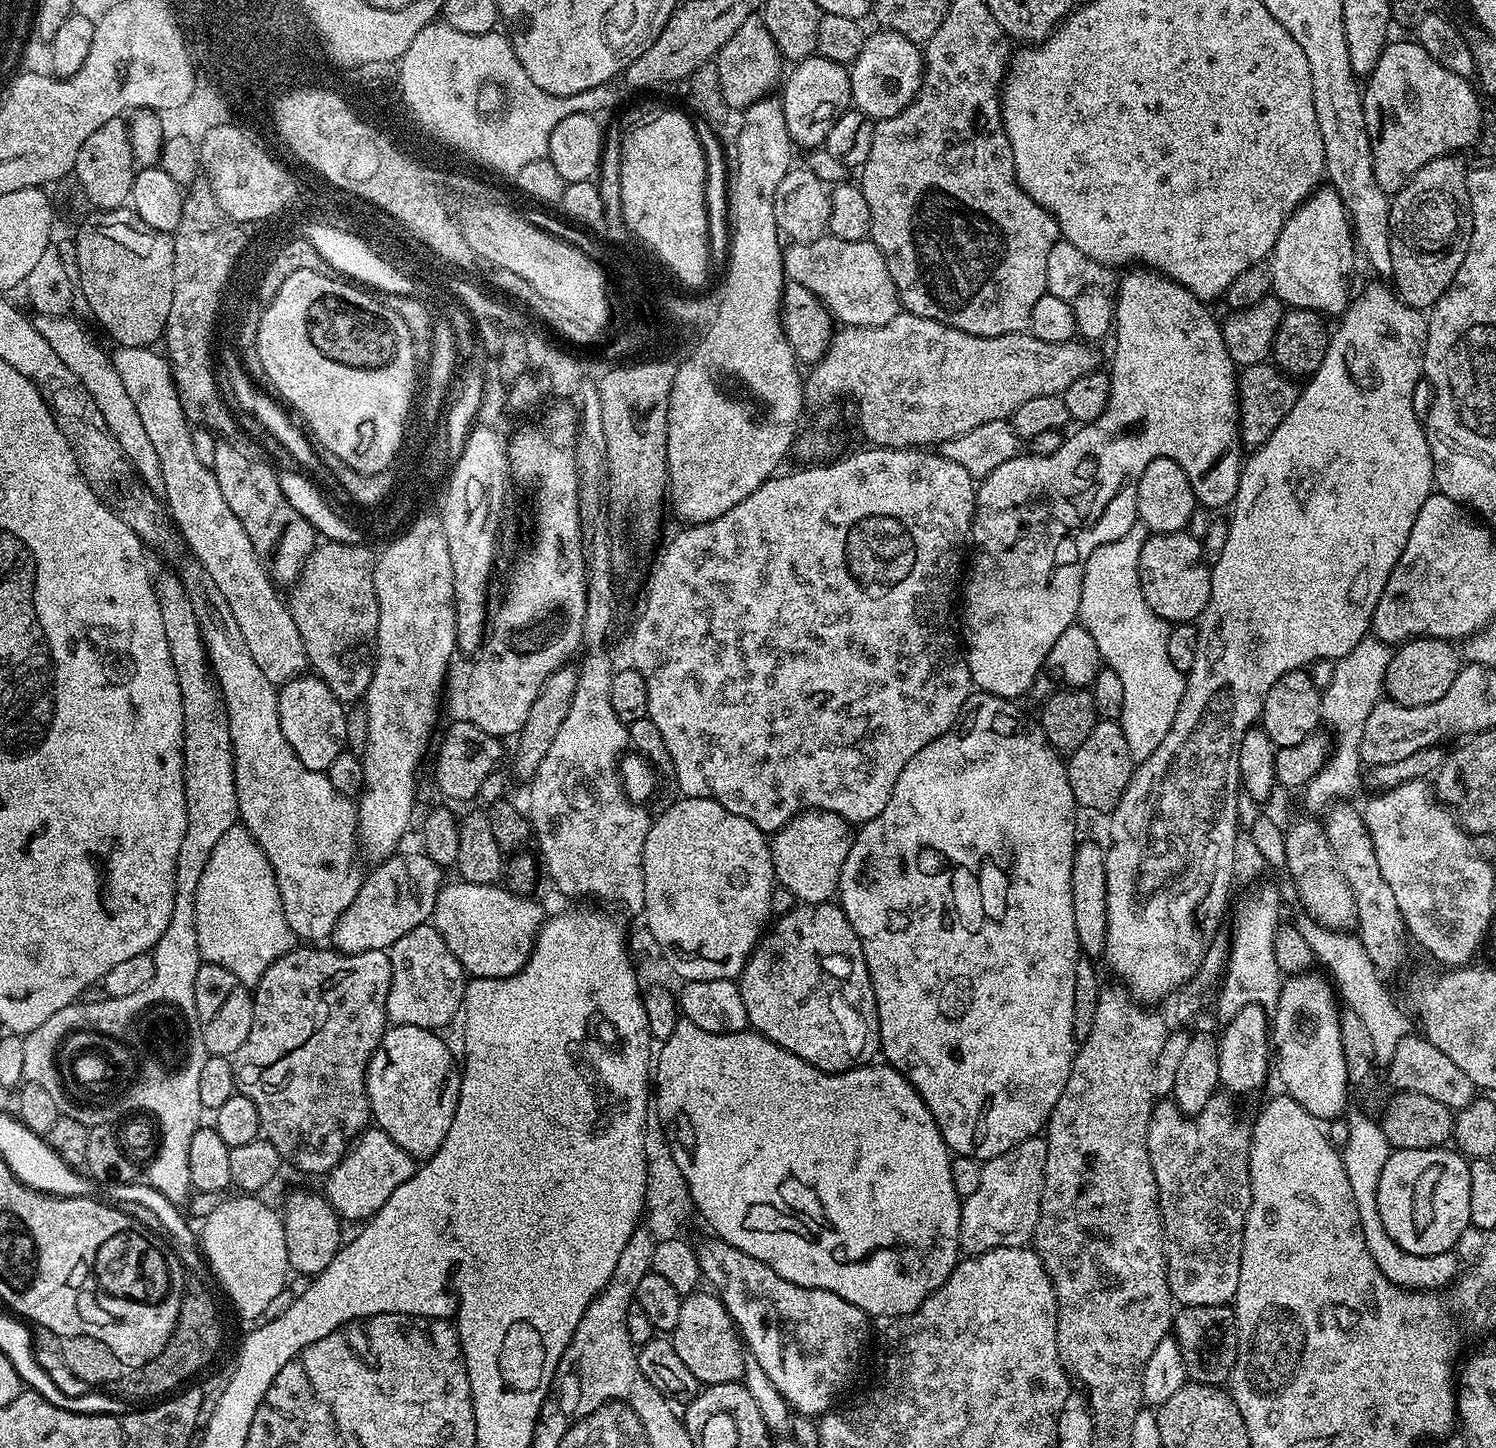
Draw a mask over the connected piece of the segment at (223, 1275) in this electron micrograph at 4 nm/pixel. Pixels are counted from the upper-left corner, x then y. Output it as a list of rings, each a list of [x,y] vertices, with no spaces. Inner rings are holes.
[[[256,1194],[235,1195],[224,1198],[229,1200],[222,1201],[205,1218],[204,1229],[198,1232],[198,1244],[207,1267],[212,1267],[237,1314],[259,1321],[267,1313],[270,1302],[285,1292],[289,1281],[286,1230],[281,1213],[260,1200],[264,1198]]]

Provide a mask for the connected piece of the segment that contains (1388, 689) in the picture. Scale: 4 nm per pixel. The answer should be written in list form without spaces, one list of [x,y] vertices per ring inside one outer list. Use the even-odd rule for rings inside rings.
[[[1433,636],[1413,638],[1393,651],[1390,666],[1386,666],[1384,696],[1402,706],[1426,706],[1438,702],[1438,698],[1450,690],[1454,678],[1458,678],[1461,667],[1462,656],[1455,643],[1435,640]]]

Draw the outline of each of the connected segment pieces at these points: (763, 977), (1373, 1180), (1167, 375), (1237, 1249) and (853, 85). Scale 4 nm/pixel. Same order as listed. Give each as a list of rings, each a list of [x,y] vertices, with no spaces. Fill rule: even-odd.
[[[800,902],[775,922],[777,924],[773,923],[756,943],[738,977],[749,1025],[770,1038],[770,1042],[793,1052],[823,1072],[849,1072],[851,1068],[871,1061],[871,1056],[877,1055],[880,1046],[876,999],[860,939],[854,934],[839,903]]]
[[[1351,1112],[1346,1116],[1348,1137],[1342,1143],[1342,1155],[1346,1178],[1350,1178],[1350,1190],[1354,1193],[1354,1206],[1358,1206],[1358,1222],[1362,1222],[1362,1238],[1366,1238],[1366,1250],[1370,1250],[1370,1258],[1374,1258],[1384,1277],[1400,1288],[1410,1288],[1418,1292],[1447,1288],[1462,1272],[1455,1251],[1443,1252],[1437,1256],[1410,1254],[1386,1234],[1386,1226],[1382,1226],[1382,1218],[1378,1214],[1378,1178],[1382,1174],[1382,1166],[1386,1166],[1394,1149],[1373,1117],[1371,1120],[1364,1112]]]
[[[1143,266],[1133,267],[1120,280],[1120,289],[1114,292],[1114,337],[1116,336],[1116,349],[1112,352],[1112,368],[1110,367],[1110,375],[1108,381],[1110,382],[1110,390],[1108,391],[1108,401],[1106,402],[1106,410],[1102,410],[1102,414],[1097,420],[1091,420],[1088,424],[1077,427],[1076,433],[1071,437],[1070,435],[1064,439],[1062,446],[1058,446],[1058,450],[1054,450],[1054,454],[1046,454],[1045,456],[1034,456],[1031,454],[1017,454],[1010,462],[1002,462],[1002,466],[998,466],[998,470],[994,470],[989,476],[983,477],[979,481],[976,490],[976,513],[972,519],[972,535],[970,537],[971,543],[976,544],[976,565],[972,569],[967,569],[966,579],[962,584],[962,596],[964,592],[964,632],[962,628],[962,644],[966,649],[966,659],[968,661],[968,669],[972,675],[972,683],[981,692],[989,692],[995,696],[1001,696],[1003,700],[1015,701],[1016,696],[1020,696],[1031,689],[1036,677],[1041,675],[1042,669],[1047,665],[1048,655],[1050,650],[1054,650],[1054,642],[1058,642],[1059,636],[1070,625],[1077,623],[1080,614],[1080,599],[1082,598],[1082,578],[1086,570],[1086,562],[1090,558],[1090,554],[1094,554],[1094,550],[1098,546],[1102,546],[1106,542],[1114,542],[1118,538],[1122,538],[1122,534],[1126,534],[1126,530],[1130,530],[1130,526],[1134,526],[1138,522],[1136,515],[1136,507],[1138,506],[1138,482],[1142,478],[1142,470],[1146,470],[1146,466],[1150,466],[1150,462],[1154,458],[1161,456],[1162,458],[1170,458],[1174,462],[1178,462],[1178,466],[1182,466],[1182,470],[1186,474],[1186,478],[1190,482],[1190,486],[1196,495],[1197,505],[1208,508],[1224,508],[1227,509],[1229,505],[1236,499],[1236,491],[1238,490],[1238,482],[1240,481],[1240,470],[1242,467],[1242,445],[1240,442],[1240,405],[1236,399],[1236,381],[1238,379],[1238,365],[1232,361],[1230,354],[1226,350],[1226,342],[1224,341],[1224,329],[1219,319],[1215,320],[1212,317],[1212,312],[1205,301],[1199,300],[1194,294],[1190,294],[1190,290],[1186,290],[1182,285],[1174,283],[1169,276],[1162,276],[1155,270],[1149,270]]]
[[[1164,1098],[1153,1107],[1150,1126],[1148,1127],[1148,1153],[1154,1170],[1154,1178],[1160,1195],[1160,1219],[1164,1221],[1164,1257],[1168,1263],[1168,1285],[1172,1291],[1172,1299],[1180,1306],[1224,1306],[1235,1301],[1238,1290],[1238,1274],[1242,1266],[1242,1238],[1244,1237],[1244,1216],[1248,1213],[1252,1197],[1252,1179],[1248,1169],[1248,1155],[1252,1145],[1252,1133],[1249,1125],[1239,1124],[1232,1120],[1228,1108],[1219,1102],[1204,1107],[1197,1116],[1186,1116],[1180,1107],[1171,1099]]]
[[[876,30],[873,36],[871,33],[865,39],[858,58],[850,65],[848,77],[855,111],[866,114],[873,122],[899,116],[906,106],[910,106],[924,81],[921,45],[897,32]]]

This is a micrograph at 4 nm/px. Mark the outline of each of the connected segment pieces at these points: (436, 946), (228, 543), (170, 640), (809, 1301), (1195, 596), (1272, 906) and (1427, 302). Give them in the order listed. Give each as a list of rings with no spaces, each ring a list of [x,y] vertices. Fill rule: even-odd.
[[[431,923],[415,926],[408,934],[398,938],[387,950],[390,958],[390,990],[386,994],[386,1014],[389,1025],[422,1026],[433,1030],[444,1030],[452,1019],[461,1015],[466,995],[466,973],[464,967],[454,958],[450,946],[442,938],[440,931]]]
[[[116,346],[113,349],[111,349],[110,355],[114,370],[118,370],[118,374],[126,386],[126,394],[130,394],[130,399],[133,400],[139,416],[142,417],[142,426],[146,429],[146,434],[150,437],[150,443],[154,445],[154,450],[158,454],[158,462],[162,465],[162,480],[164,482],[162,496],[163,499],[168,499],[166,510],[170,515],[171,523],[178,529],[187,551],[195,556],[198,562],[202,562],[202,566],[206,566],[206,574],[210,574],[210,578],[214,578],[214,586],[218,586],[218,590],[222,590],[222,598],[226,598],[226,602],[230,602],[230,610],[234,610],[234,619],[238,622],[238,626],[242,630],[242,635],[246,638],[246,647],[250,649],[250,658],[254,658],[254,662],[258,662],[258,670],[262,670],[262,674],[266,674],[266,678],[270,678],[270,682],[277,686],[282,686],[286,682],[290,682],[296,676],[305,675],[306,669],[309,667],[306,646],[302,642],[302,634],[298,634],[298,626],[294,626],[294,618],[290,614],[287,603],[282,599],[282,596],[280,600],[279,594],[276,593],[276,589],[278,589],[277,585],[270,579],[268,569],[264,567],[262,557],[254,550],[254,546],[250,542],[250,538],[246,534],[242,522],[238,522],[238,518],[234,518],[234,510],[230,510],[230,506],[226,503],[226,498],[222,498],[222,490],[218,487],[218,478],[213,474],[211,467],[204,465],[197,454],[194,454],[193,439],[191,437],[193,425],[190,423],[188,417],[184,415],[184,403],[180,401],[180,391],[176,388],[175,380],[172,379],[171,364],[168,363],[167,359],[161,353],[160,356],[156,353],[157,349],[155,347],[121,348]]]
[[[156,572],[154,576],[156,596],[160,600],[162,610],[162,626],[166,626],[166,642],[170,646],[170,658],[174,662],[174,674],[178,674],[178,686],[182,690],[182,714],[184,715],[184,793],[186,794],[186,810],[188,821],[186,822],[186,838],[182,838],[182,850],[178,850],[178,862],[176,863],[176,893],[174,894],[174,914],[170,914],[170,926],[158,938],[154,951],[151,953],[152,961],[156,969],[150,986],[145,986],[130,998],[99,998],[89,1004],[77,1002],[58,1010],[51,1018],[46,1018],[38,1030],[27,1033],[24,1036],[26,1046],[26,1066],[24,1067],[24,1080],[30,1084],[36,1084],[39,1080],[48,1080],[48,1084],[56,1084],[56,1075],[52,1072],[52,1050],[61,1032],[68,1031],[73,1024],[86,1022],[91,1027],[102,1028],[105,1032],[120,1032],[128,1030],[130,1026],[130,1014],[136,1012],[148,1003],[148,1000],[160,1000],[160,996],[168,996],[168,1000],[180,1000],[185,1006],[185,1011],[195,1010],[194,984],[195,975],[201,966],[200,951],[198,950],[198,930],[196,929],[196,883],[202,878],[202,870],[206,870],[206,862],[210,862],[210,854],[214,846],[218,846],[218,838],[226,834],[226,830],[235,827],[238,822],[238,798],[236,797],[236,760],[232,757],[232,739],[228,729],[228,711],[224,708],[224,697],[212,675],[208,657],[204,651],[204,639],[200,636],[200,627],[194,614],[194,606],[188,597],[188,591],[182,586],[179,575],[172,572]]]
[[[711,1239],[698,1244],[697,1260],[700,1263],[700,1274],[706,1284],[708,1280],[707,1287],[719,1296],[726,1306],[751,1359],[756,1360],[758,1366],[762,1366],[762,1370],[766,1370],[770,1382],[778,1386],[778,1394],[782,1394],[789,1408],[802,1416],[823,1416],[833,1407],[832,1399],[847,1386],[848,1379],[855,1374],[856,1367],[860,1364],[860,1351],[868,1340],[868,1313],[854,1306],[854,1302],[838,1298],[838,1294],[830,1290],[794,1286],[794,1282],[786,1282],[786,1278],[774,1274],[774,1270],[758,1262],[758,1258],[750,1258],[750,1254],[730,1246],[724,1240]]]
[[[1187,531],[1149,535],[1148,541],[1142,546],[1142,554],[1138,558],[1138,574],[1140,575],[1142,594],[1146,598],[1150,610],[1154,610],[1154,614],[1158,614],[1173,625],[1199,621],[1201,614],[1206,610],[1206,602],[1210,602],[1212,570],[1201,541],[1188,535]]]
[[[1260,888],[1252,893],[1236,916],[1236,929],[1230,932],[1230,947],[1228,950],[1228,966],[1224,970],[1224,979],[1220,981],[1218,999],[1215,1001],[1215,1011],[1220,1011],[1224,1018],[1238,1014],[1238,1010],[1247,1004],[1258,1004],[1265,1010],[1275,1008],[1282,983],[1280,964],[1275,957],[1275,932],[1282,923],[1280,917],[1280,896],[1272,888]]]
[[[1459,155],[1435,156],[1422,170],[1418,170],[1408,179],[1402,191],[1391,197],[1388,205],[1388,233],[1390,234],[1390,262],[1392,263],[1391,279],[1396,280],[1394,291],[1405,304],[1411,308],[1431,310],[1440,301],[1442,294],[1454,282],[1462,258],[1470,246],[1472,233],[1472,207],[1468,193],[1469,165],[1460,161]]]

